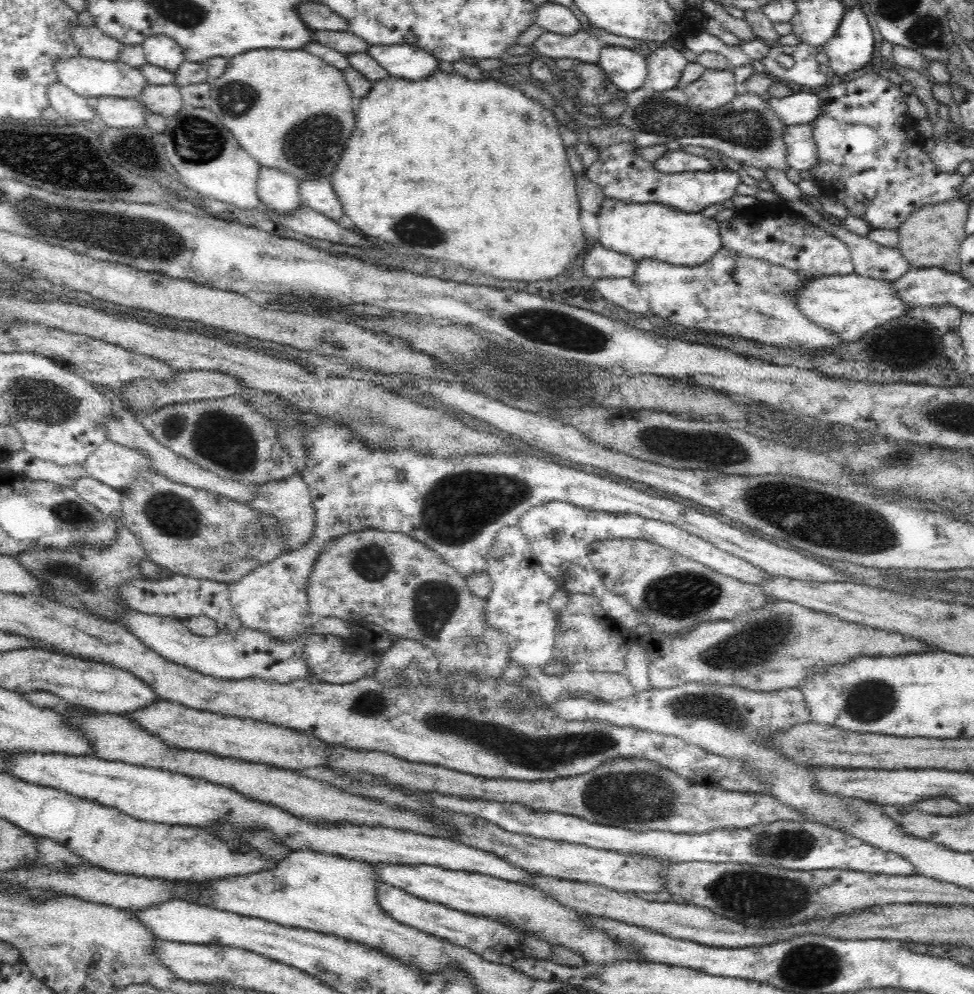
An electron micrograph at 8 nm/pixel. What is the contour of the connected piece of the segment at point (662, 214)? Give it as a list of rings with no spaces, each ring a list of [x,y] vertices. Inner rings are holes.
[[[606,198],[600,206],[600,246],[620,252],[636,262],[660,260],[674,266],[702,266],[718,250],[722,250],[722,224],[706,218],[700,212],[688,214],[668,208],[658,202],[624,204],[616,198]]]

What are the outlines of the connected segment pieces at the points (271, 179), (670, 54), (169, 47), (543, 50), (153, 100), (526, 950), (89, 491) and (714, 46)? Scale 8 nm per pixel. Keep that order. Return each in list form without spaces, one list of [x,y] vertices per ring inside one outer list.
[[[260,168],[258,174],[258,198],[268,212],[286,216],[302,206],[298,178],[276,168]]]
[[[672,46],[654,50],[650,56],[646,56],[646,62],[648,62],[648,76],[644,88],[654,92],[676,90],[678,80],[684,68],[688,66],[688,58]]]
[[[150,36],[142,42],[144,54],[146,54],[146,64],[154,64],[158,68],[164,68],[168,72],[178,72],[178,68],[186,62],[184,52],[178,46],[176,40],[168,36]]]
[[[544,32],[540,34],[538,40],[534,40],[532,44],[542,58],[550,56],[550,58],[576,58],[580,62],[596,62],[600,58],[600,52],[604,48],[604,44],[588,32],[576,32],[572,36],[562,36],[562,34],[552,34],[552,32]]]
[[[148,86],[142,90],[140,102],[150,114],[160,114],[166,120],[174,118],[174,114],[184,106],[184,98],[180,88],[176,86]]]
[[[378,882],[376,884],[376,900],[380,904],[380,910],[384,910],[390,918],[394,918],[394,922],[400,922],[402,926],[410,926],[414,930],[420,930],[422,934],[434,936],[438,940],[446,940],[454,946],[466,948],[474,954],[478,954],[480,958],[500,964],[500,966],[508,966],[514,960],[552,960],[552,946],[532,938],[532,936],[520,936],[520,932],[516,932],[514,928],[494,922],[490,918],[484,916],[472,916],[460,910],[450,910],[446,906],[440,906],[436,902],[426,902],[422,898],[416,898],[414,894],[408,894],[406,890],[400,890],[396,886],[388,886]]]
[[[80,478],[78,482],[74,482],[74,492],[88,502],[90,506],[94,506],[96,510],[104,512],[106,516],[114,518],[120,524],[120,516],[122,516],[122,494],[120,490],[114,490],[94,478]]]
[[[706,32],[702,34],[692,34],[684,40],[686,50],[692,50],[694,54],[706,54],[706,52],[714,52],[714,54],[722,54],[724,58],[730,60],[730,68],[742,68],[746,64],[752,64],[752,58],[746,56],[746,52],[742,50],[742,46],[728,46],[722,40],[718,40],[716,36],[710,36]]]

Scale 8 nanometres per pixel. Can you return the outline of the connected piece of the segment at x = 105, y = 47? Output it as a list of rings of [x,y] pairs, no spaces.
[[[76,26],[70,30],[72,42],[78,46],[80,56],[94,58],[102,62],[118,62],[118,54],[122,52],[122,42],[106,36],[96,26]]]

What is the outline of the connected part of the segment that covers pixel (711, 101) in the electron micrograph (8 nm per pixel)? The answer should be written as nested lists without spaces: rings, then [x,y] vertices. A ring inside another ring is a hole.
[[[706,70],[698,82],[684,88],[684,96],[694,108],[716,110],[732,102],[740,94],[732,70]]]

